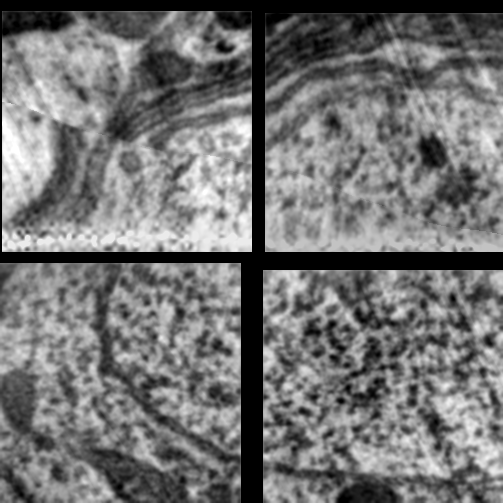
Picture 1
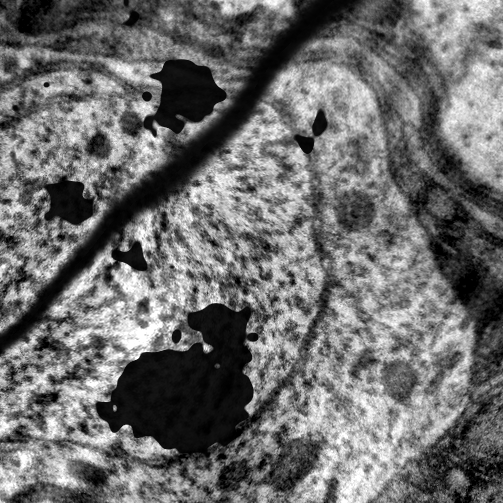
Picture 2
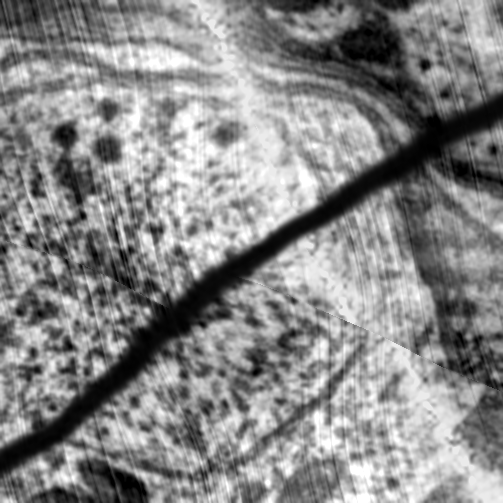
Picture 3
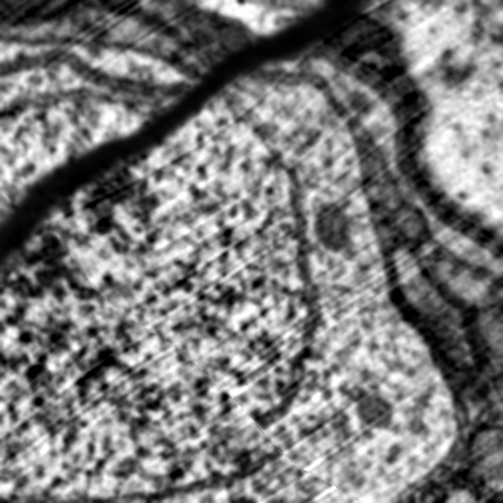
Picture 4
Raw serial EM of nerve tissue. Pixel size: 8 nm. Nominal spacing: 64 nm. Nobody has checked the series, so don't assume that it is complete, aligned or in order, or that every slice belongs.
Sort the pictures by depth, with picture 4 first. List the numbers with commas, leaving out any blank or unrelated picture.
4, 2, 3, 1

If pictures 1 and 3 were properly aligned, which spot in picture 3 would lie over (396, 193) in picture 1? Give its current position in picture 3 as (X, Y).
(143, 192)

